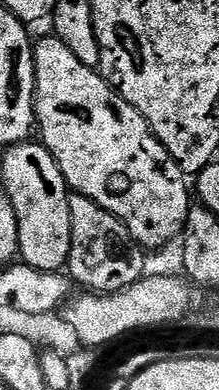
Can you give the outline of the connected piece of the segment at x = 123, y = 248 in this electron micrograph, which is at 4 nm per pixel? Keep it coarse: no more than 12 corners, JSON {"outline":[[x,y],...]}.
{"outline":[[69,197],[65,270],[76,287],[116,294],[148,255],[117,216]]}

